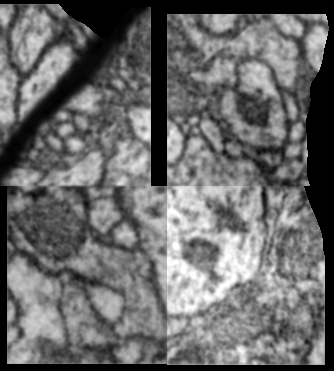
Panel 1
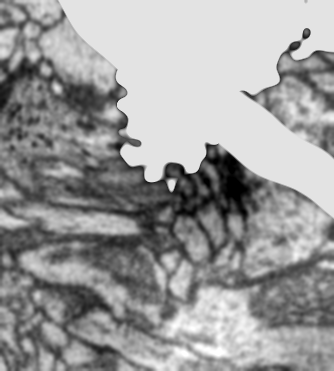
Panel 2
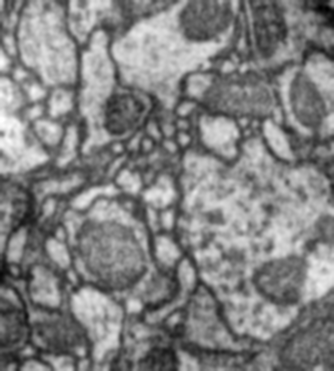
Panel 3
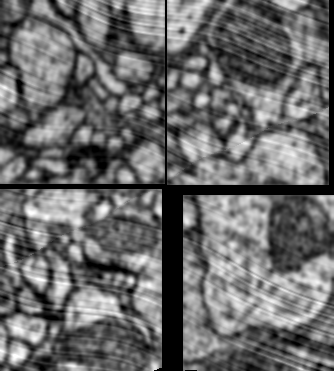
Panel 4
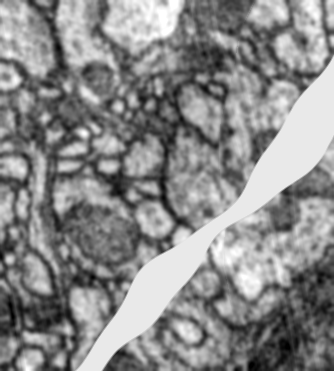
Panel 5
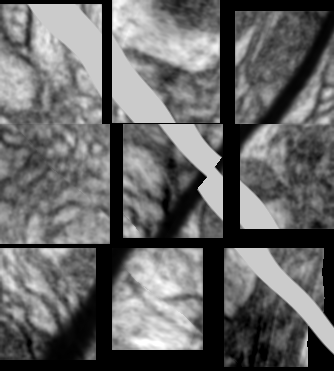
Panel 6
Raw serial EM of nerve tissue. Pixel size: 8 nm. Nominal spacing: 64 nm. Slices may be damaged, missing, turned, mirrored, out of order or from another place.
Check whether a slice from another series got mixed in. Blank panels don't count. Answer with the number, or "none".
2

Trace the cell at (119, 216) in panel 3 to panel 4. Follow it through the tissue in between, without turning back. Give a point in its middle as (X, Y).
(132, 241)

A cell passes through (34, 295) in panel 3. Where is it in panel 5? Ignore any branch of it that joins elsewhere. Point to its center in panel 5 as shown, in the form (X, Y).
(37, 278)

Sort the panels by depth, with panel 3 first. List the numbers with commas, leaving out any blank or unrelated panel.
3, 1, 5, 6, 4

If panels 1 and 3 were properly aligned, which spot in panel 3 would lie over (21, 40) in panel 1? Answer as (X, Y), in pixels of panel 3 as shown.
(72, 9)

